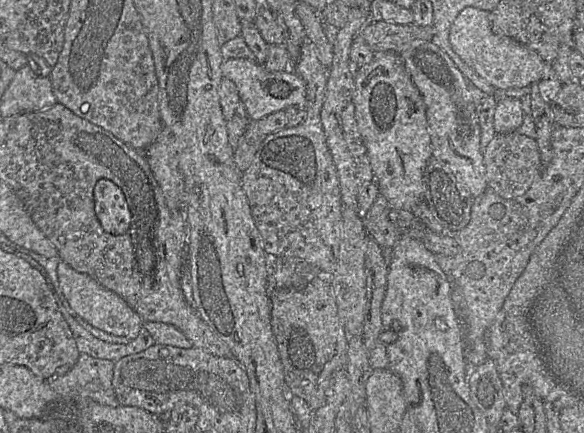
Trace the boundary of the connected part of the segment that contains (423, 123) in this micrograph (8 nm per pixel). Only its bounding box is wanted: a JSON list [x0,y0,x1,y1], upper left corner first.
[353,52,432,216]

